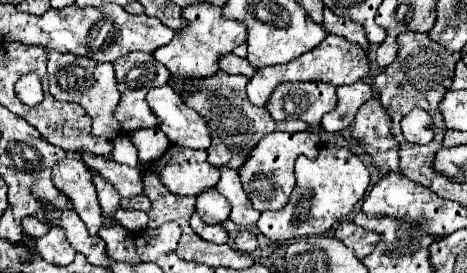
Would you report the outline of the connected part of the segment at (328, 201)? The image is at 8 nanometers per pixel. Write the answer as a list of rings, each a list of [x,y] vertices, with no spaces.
[[[333,144],[333,150],[327,154],[329,158],[311,160],[307,156],[299,156],[295,162],[295,188],[289,196],[289,202],[281,210],[265,210],[257,220],[257,228],[271,240],[287,240],[295,236],[313,236],[325,234],[333,228],[335,222],[343,220],[353,206],[363,198],[369,186],[369,170],[365,164],[351,154],[347,148]]]

